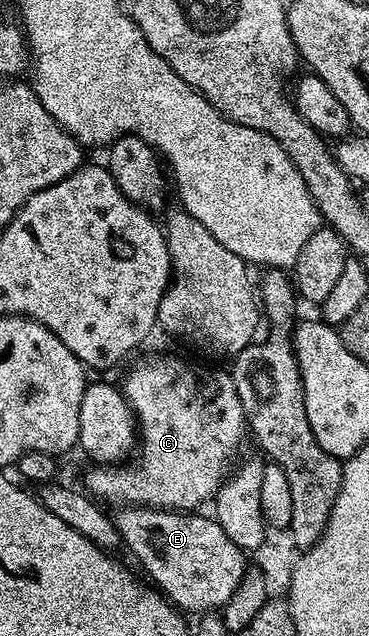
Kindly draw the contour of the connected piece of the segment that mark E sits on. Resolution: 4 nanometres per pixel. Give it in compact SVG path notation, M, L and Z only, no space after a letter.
M119 506L113 514L116 530L120 534L122 545L127 548L128 552L143 565L143 570L148 574L146 577L165 595L168 602L180 611L188 612L192 610L195 616L202 616L208 612L222 611L222 606L230 600L235 594L235 589L243 582L243 573L247 570L248 555L241 548L237 548L237 544L233 544L233 540L229 540L229 536L225 536L225 531L221 529L221 524L217 524L214 517L203 515L203 512L180 512L177 510L161 510L154 506Z

